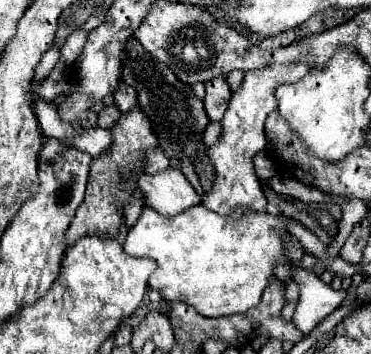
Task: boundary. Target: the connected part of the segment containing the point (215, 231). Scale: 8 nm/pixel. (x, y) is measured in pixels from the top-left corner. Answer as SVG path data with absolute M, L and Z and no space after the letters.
M198 204L176 216L162 216L154 208L146 206L138 218L138 222L128 230L124 252L128 256L148 256L158 262L156 274L150 276L150 290L158 290L164 300L178 300L192 306L200 316L220 318L242 314L254 306L258 306L264 288L274 276L276 262L288 260L284 254L282 234L286 232L286 218L272 216L268 212L250 212L244 216L220 216Z

